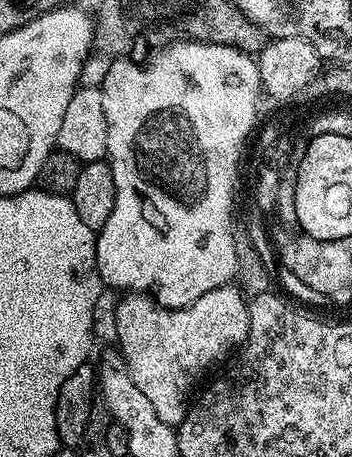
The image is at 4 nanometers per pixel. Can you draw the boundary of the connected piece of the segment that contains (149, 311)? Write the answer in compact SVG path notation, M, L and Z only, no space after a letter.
M232 283L203 294L203 298L185 308L163 308L152 295L143 292L129 292L122 296L125 297L118 302L117 309L113 312L113 324L117 327L116 347L125 359L131 378L135 378L135 386L139 386L143 398L151 402L155 414L159 414L164 424L181 424L189 413L189 403L194 395L193 387L196 386L197 379L216 360L223 359L236 344L237 347L244 345L249 333L249 306L246 297L240 287Z

